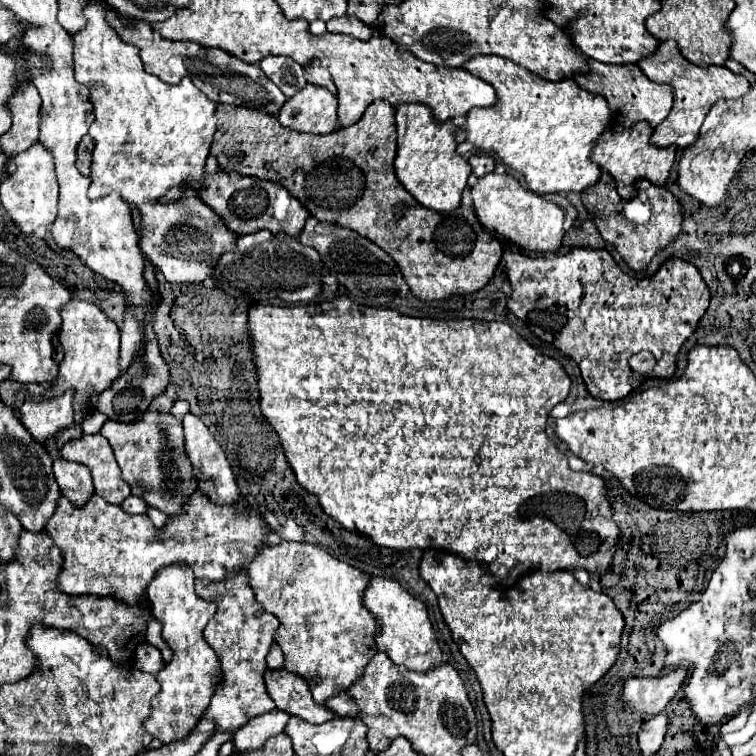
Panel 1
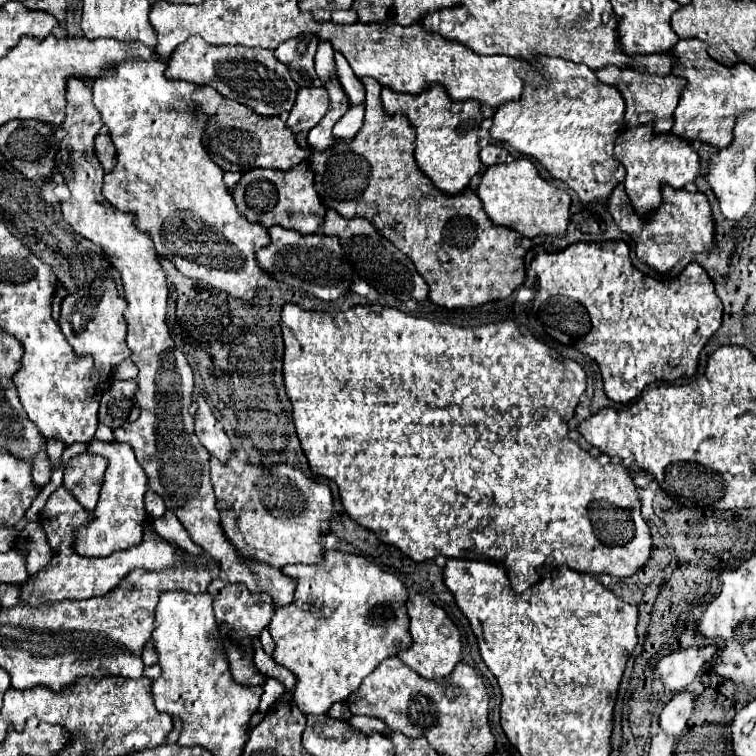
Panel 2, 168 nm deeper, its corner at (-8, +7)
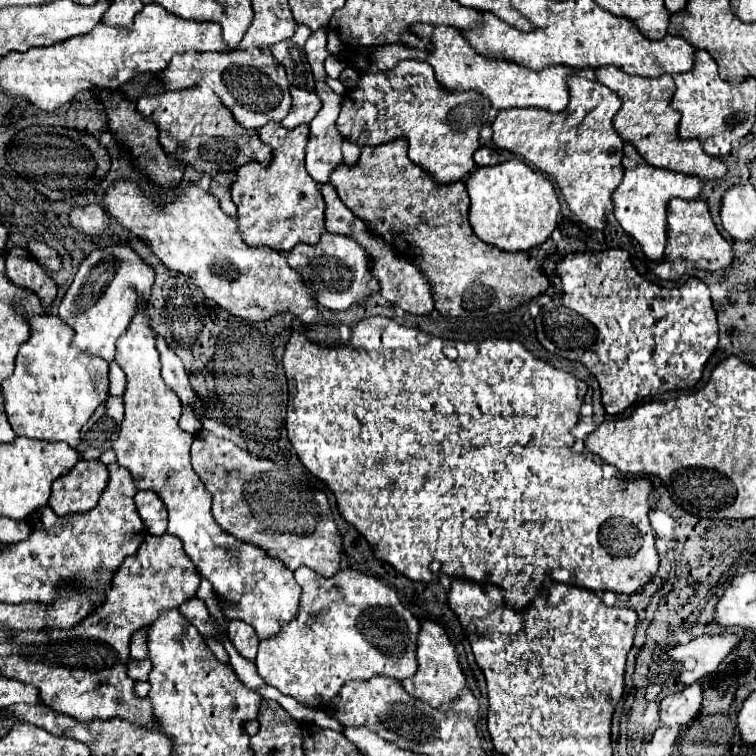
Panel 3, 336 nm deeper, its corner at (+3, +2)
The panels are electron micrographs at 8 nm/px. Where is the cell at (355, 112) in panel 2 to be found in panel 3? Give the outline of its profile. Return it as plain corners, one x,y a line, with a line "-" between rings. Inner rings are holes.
344,138
344,140
342,140
342,154
344,154
344,162
352,166
352,164
356,164
356,160
358,160
358,156
360,156
360,146
358,146
356,142

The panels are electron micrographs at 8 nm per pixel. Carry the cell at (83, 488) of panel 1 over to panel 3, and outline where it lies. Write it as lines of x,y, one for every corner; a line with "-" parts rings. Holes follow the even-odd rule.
78,460
76,466
68,474
64,474
62,478
56,478
56,482
52,484
52,496
50,496
48,506
58,516
66,516
66,514
74,514
74,512
86,512
92,506
96,506
106,482
108,482
108,468
102,462

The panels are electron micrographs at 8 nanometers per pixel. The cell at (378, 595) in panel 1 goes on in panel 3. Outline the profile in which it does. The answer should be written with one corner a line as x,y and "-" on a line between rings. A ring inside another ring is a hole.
422,620
420,622
416,658
418,658
418,670
416,670
416,674
412,678
406,678
402,682
404,690
410,696
420,698
422,702
428,702
430,706
442,708
444,704
456,700
460,696
460,690
466,688
466,678
464,678
464,672
460,668
458,654
456,654
454,646
450,644
444,628
438,622
434,622
434,620

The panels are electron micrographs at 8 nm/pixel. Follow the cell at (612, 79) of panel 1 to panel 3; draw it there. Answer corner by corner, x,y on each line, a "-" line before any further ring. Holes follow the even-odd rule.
602,66
594,70
594,76
600,84
614,90
620,100
622,108
614,116
614,128
620,134
622,140
632,142
640,156
658,168
668,168
682,174
694,174
700,178
722,178
726,176
726,164
720,158
708,156
700,142
696,140
680,140
678,138
678,122
680,114
670,106
672,94
674,94
674,80
670,74
664,74
660,78
640,78
624,74
620,68

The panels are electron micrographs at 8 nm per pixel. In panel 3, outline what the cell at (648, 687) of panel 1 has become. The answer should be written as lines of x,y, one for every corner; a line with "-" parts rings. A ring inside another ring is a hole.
714,634
714,636
700,636
694,638
686,646
676,646
668,650
668,658
680,660
682,658
682,672
678,674
678,682
694,684
706,674
716,672
718,664
728,656
732,648
736,648
740,636
736,634

